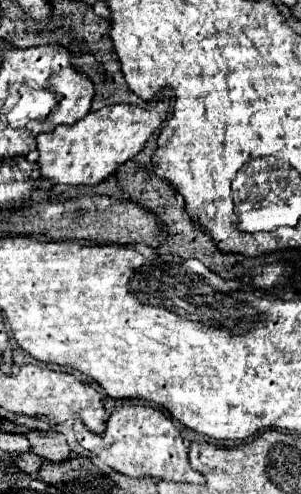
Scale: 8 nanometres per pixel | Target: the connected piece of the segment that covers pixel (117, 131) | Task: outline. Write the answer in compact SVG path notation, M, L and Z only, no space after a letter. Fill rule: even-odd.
M170 99L148 101L144 107L118 103L108 105L100 111L88 113L74 125L58 125L52 133L38 135L38 165L42 177L52 183L70 183L70 185L96 185L108 175L112 175L124 161L134 157L144 149L148 137L160 127L168 113Z

